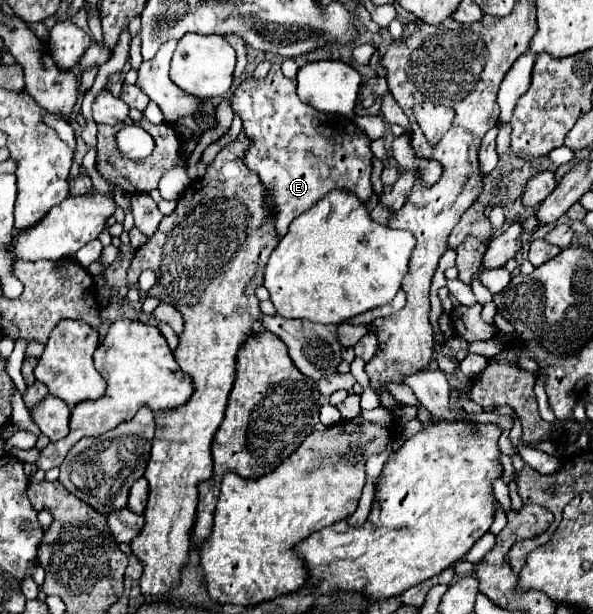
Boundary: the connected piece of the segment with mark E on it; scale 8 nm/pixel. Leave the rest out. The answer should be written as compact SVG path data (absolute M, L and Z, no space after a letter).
M275 62L263 80L243 80L231 94L231 108L233 114L241 118L243 132L249 138L249 146L243 152L241 160L261 178L261 184L267 192L265 206L273 210L273 222L279 236L285 236L289 224L299 214L309 210L317 200L321 200L327 192L335 188L349 188L363 202L367 202L367 198L373 194L369 180L373 170L373 152L369 148L371 138L363 130L357 130L357 126L349 118L337 114L323 114L301 102L295 92L295 80L283 76L281 62Z

